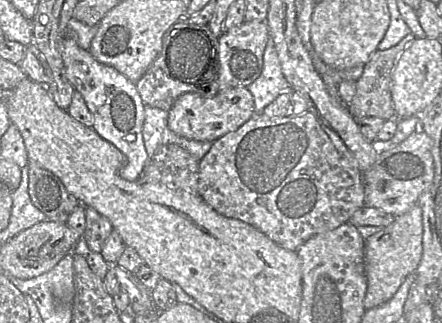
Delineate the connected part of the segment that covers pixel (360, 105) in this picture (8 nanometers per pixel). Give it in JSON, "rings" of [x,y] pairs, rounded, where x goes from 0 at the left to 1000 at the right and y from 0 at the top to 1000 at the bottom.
{"rings":[[[928,102],[894,142],[869,155],[853,155],[837,176],[835,189],[821,201],[821,226],[805,251],[805,291],[790,325],[785,325],[792,350],[805,368],[857,362],[876,375],[894,365],[894,334],[885,285],[887,229],[912,158],[930,146],[941,121],[946,118]]]}

